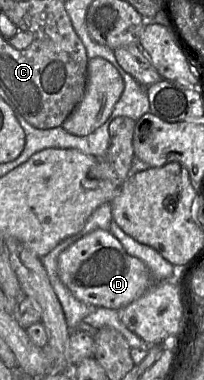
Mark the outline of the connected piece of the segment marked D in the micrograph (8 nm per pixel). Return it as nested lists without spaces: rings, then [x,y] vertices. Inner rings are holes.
[[[100,229],[87,234],[61,252],[58,257],[58,275],[79,301],[114,310],[125,308],[154,284],[146,265],[129,255],[110,231]]]

